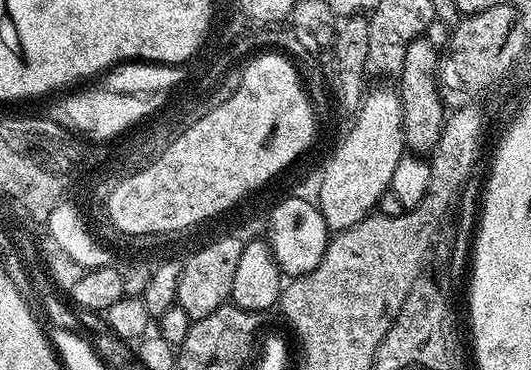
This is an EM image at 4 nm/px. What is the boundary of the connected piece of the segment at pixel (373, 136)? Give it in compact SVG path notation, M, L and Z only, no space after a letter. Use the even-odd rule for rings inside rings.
M370 88L364 95L345 144L337 157L333 158L325 176L324 189L321 191L325 209L323 219L330 231L338 234L355 227L355 223L378 208L381 196L389 192L391 175L406 152L400 92L396 88Z

